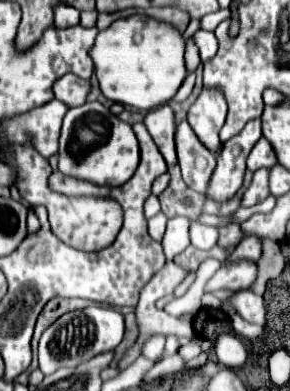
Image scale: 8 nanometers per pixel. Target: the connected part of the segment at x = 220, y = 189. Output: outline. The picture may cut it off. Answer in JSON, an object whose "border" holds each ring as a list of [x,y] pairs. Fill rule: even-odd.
{"border":[[[255,119],[249,121],[239,135],[223,143],[223,155],[219,155],[217,167],[205,191],[207,199],[225,203],[239,191],[245,175],[245,159],[259,139],[261,139],[261,121]]]}

